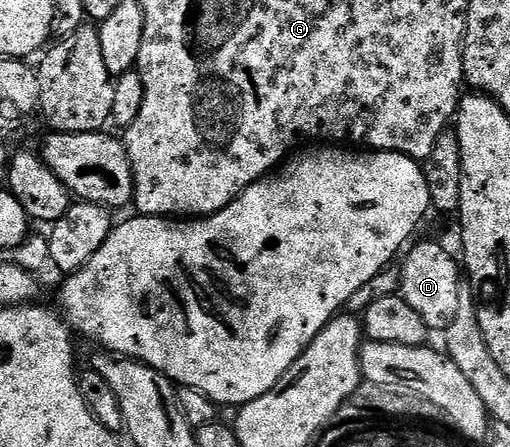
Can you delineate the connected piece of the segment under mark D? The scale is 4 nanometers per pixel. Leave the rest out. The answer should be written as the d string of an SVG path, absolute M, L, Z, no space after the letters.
M420 242L416 247L414 246L403 255L403 258L405 257L404 267L400 266L398 270L400 274L399 295L406 300L406 304L410 304L410 308L414 308L414 312L418 312L418 316L422 316L422 320L426 320L429 331L443 332L450 324L454 324L454 316L458 316L458 296L462 289L462 283L460 283L460 274L462 278L461 263L457 259L455 262L451 252L436 242Z

